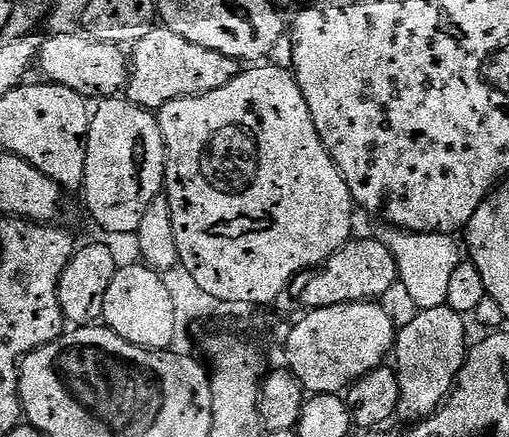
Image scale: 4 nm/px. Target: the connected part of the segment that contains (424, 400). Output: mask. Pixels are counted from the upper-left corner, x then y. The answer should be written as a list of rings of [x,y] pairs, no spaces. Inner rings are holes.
[[[451,306],[418,310],[411,322],[401,323],[394,339],[392,358],[398,361],[400,384],[397,417],[418,420],[438,409],[454,389],[468,353],[466,322]]]

